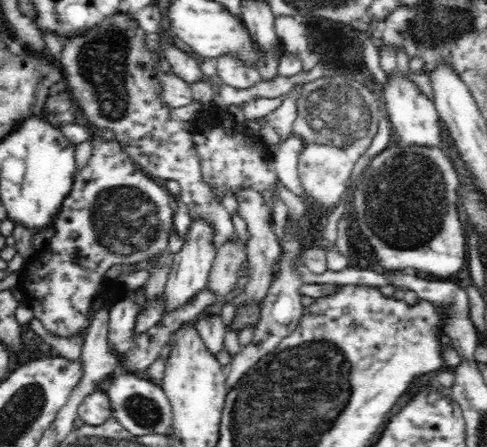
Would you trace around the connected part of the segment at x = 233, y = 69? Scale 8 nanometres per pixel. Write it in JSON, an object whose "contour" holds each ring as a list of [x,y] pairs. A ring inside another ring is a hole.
{"contour":[[[222,55],[216,57],[217,74],[222,79],[222,83],[233,86],[234,88],[250,88],[256,82],[261,81],[260,73],[256,67],[250,63],[242,63],[238,57]]]}

